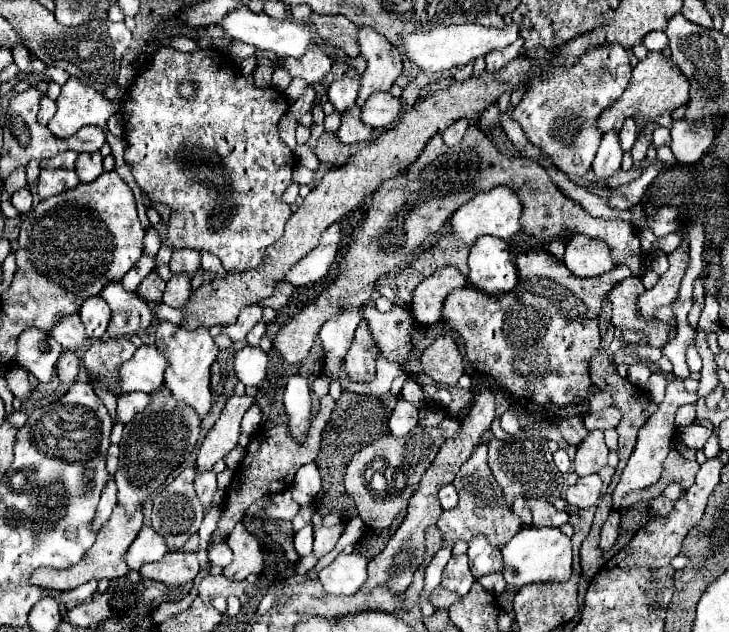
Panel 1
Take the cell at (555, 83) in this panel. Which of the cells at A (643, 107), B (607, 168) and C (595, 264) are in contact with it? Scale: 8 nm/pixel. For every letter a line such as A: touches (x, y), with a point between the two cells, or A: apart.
A: touches (612, 103)
B: touches (595, 153)
C: apart

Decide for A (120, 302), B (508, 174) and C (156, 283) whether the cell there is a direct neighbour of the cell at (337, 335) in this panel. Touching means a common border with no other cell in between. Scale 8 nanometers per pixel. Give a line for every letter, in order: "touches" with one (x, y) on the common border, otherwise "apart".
A: apart
B: touches (336, 315)
C: apart

